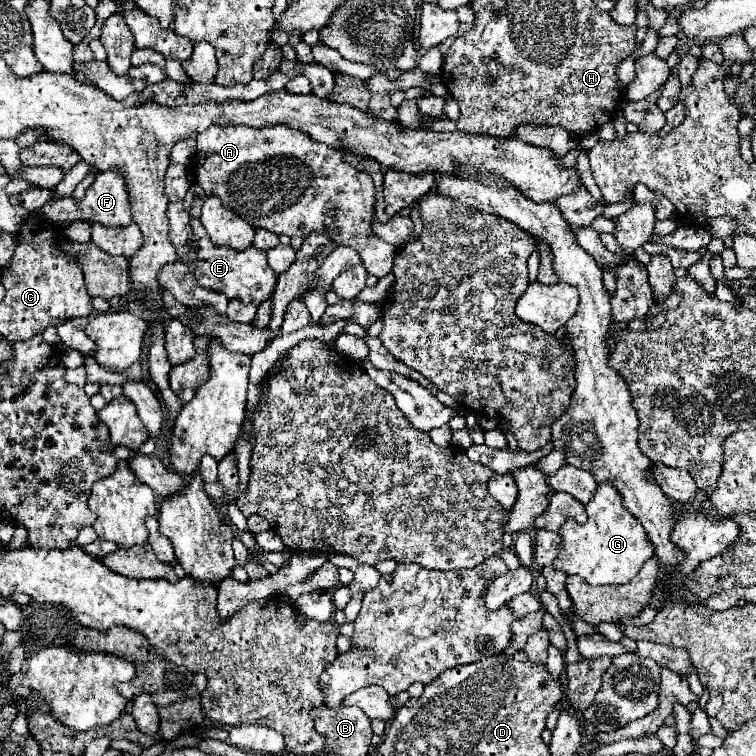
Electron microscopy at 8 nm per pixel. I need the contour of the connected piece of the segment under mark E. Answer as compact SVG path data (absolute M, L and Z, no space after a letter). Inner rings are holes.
M191 218L191 226L195 232L195 240L193 240L193 248L197 250L197 268L193 268L191 262L185 262L187 266L191 266L191 270L197 276L197 284L201 284L203 288L215 290L215 292L223 292L229 300L237 298L243 304L261 304L265 300L271 298L271 294L275 292L275 284L277 284L277 272L267 264L267 254L265 252L257 252L257 248L247 248L245 252L235 252L233 248L217 248L207 232L203 232L199 218Z

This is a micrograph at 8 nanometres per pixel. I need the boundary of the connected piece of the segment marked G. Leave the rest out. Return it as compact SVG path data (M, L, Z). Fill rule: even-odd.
M599 484L595 496L585 504L587 522L577 524L567 520L559 534L563 538L559 556L555 558L555 570L565 574L577 574L591 586L603 584L627 584L639 568L653 558L653 544L649 542L641 522L623 506L623 500L611 484Z

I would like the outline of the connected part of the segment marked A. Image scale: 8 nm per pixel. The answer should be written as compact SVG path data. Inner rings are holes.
M211 126L197 138L197 152L191 162L193 180L203 188L205 196L217 196L225 208L247 220L253 228L265 228L275 234L307 238L311 232L327 234L335 246L353 248L369 274L383 278L393 268L395 246L379 240L373 232L373 204L375 188L367 172L359 172L343 160L343 152L333 146L307 140L303 132L291 132L291 128L219 128ZM331 210L341 212L341 228L335 228Z

